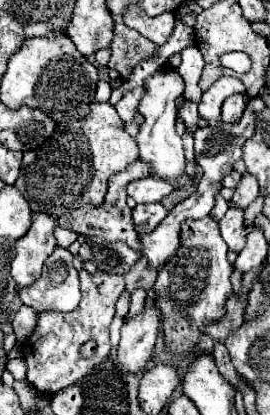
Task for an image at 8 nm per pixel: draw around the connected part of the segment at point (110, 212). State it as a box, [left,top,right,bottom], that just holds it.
[58,160,150,250]

